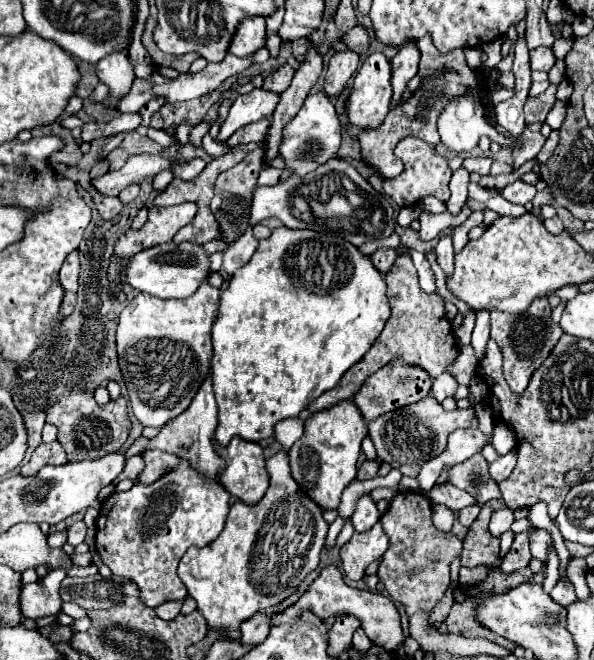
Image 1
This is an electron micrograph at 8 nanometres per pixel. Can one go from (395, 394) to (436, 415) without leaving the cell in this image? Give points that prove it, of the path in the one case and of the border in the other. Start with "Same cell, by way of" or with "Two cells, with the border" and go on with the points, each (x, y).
Two cells, with the border (367, 423), (373, 422), (382, 414), (395, 413), (395, 411), (401, 410), (410, 404), (417, 404), (425, 400), (431, 393)

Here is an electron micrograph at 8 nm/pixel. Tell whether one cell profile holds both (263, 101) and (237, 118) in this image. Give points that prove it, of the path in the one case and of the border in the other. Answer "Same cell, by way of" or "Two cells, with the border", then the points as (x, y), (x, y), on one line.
Same cell, by way of (250, 108)

